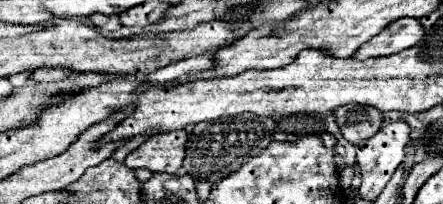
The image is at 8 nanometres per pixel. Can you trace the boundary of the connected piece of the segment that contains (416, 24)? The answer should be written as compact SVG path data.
M400 18L400 20L392 22L390 26L386 26L372 40L368 40L364 46L360 46L354 54L354 58L366 60L366 58L392 56L392 54L398 54L400 50L416 46L422 36L424 36L424 28L422 28L420 20Z

